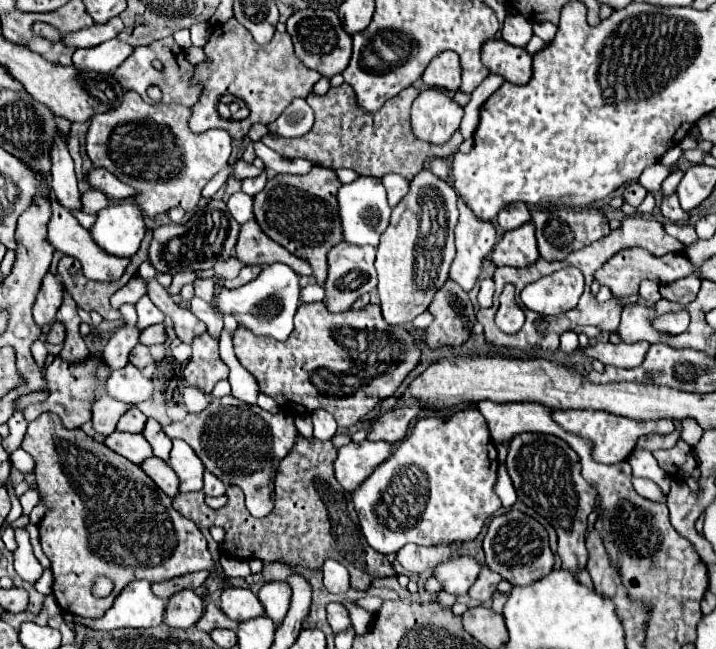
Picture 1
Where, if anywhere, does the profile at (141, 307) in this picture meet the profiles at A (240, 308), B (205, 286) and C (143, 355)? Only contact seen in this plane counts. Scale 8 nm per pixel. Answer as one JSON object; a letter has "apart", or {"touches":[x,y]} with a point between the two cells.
{"A":"apart","B":"apart","C":"apart"}

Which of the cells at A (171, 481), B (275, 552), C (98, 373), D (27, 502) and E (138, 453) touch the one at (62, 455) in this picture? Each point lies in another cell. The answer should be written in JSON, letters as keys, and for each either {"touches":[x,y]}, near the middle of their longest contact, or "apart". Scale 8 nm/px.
{"A":{"touches":[154,482]},"B":{"touches":[182,514]},"C":{"touches":[58,418]},"D":{"touches":[38,495]},"E":{"touches":[120,454]}}

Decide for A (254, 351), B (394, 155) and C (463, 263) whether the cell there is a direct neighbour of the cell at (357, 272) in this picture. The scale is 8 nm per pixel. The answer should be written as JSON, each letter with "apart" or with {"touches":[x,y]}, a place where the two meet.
{"A":{"touches":[331,310]},"B":"apart","C":"apart"}

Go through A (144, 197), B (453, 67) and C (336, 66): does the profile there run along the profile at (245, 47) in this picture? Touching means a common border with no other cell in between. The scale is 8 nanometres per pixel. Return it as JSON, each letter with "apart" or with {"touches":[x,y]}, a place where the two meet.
{"A":{"touches":[208,129]},"B":"apart","C":{"touches":[299,58]}}

